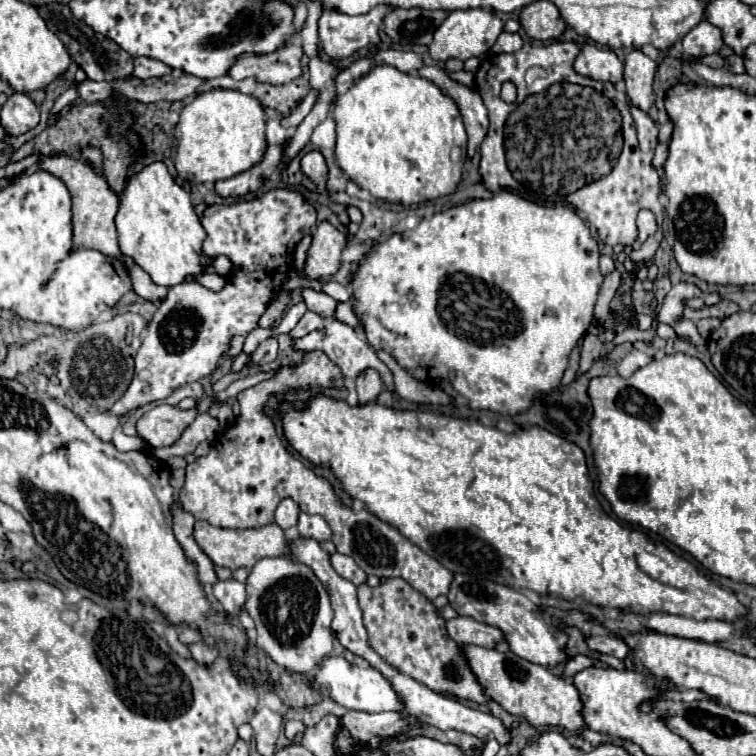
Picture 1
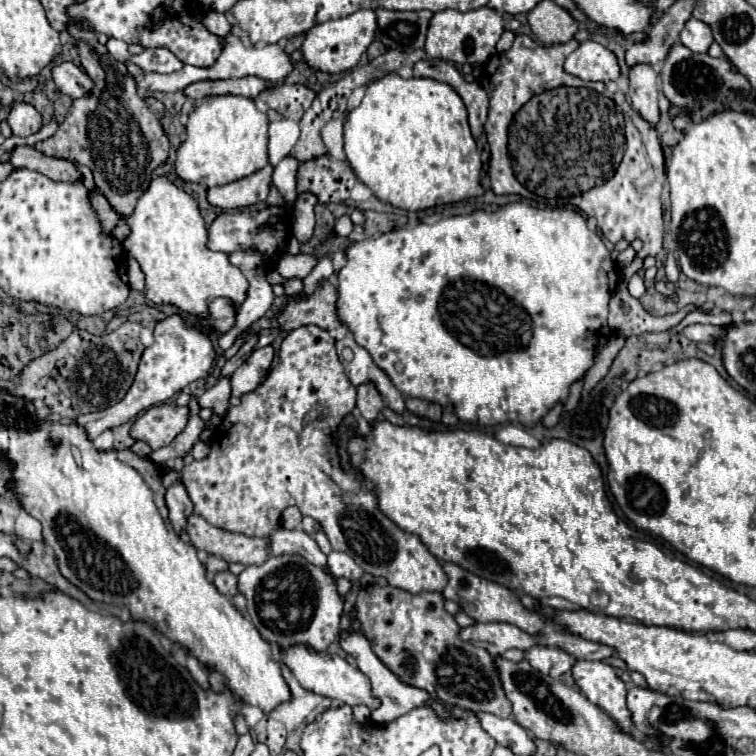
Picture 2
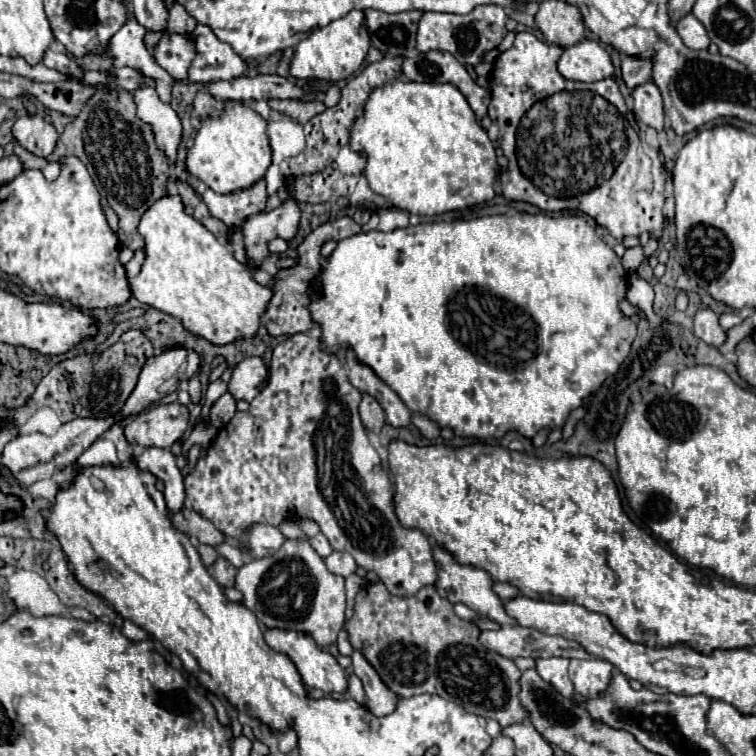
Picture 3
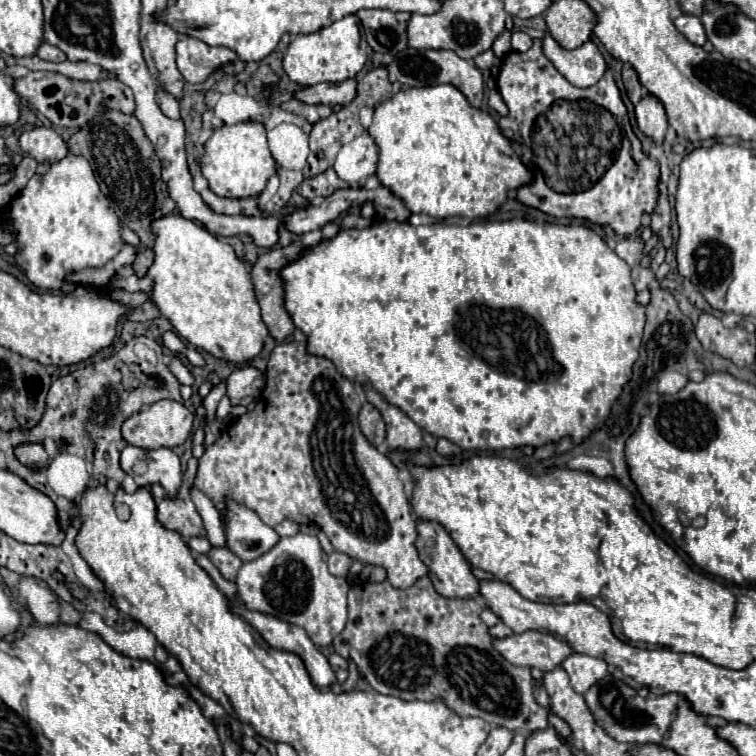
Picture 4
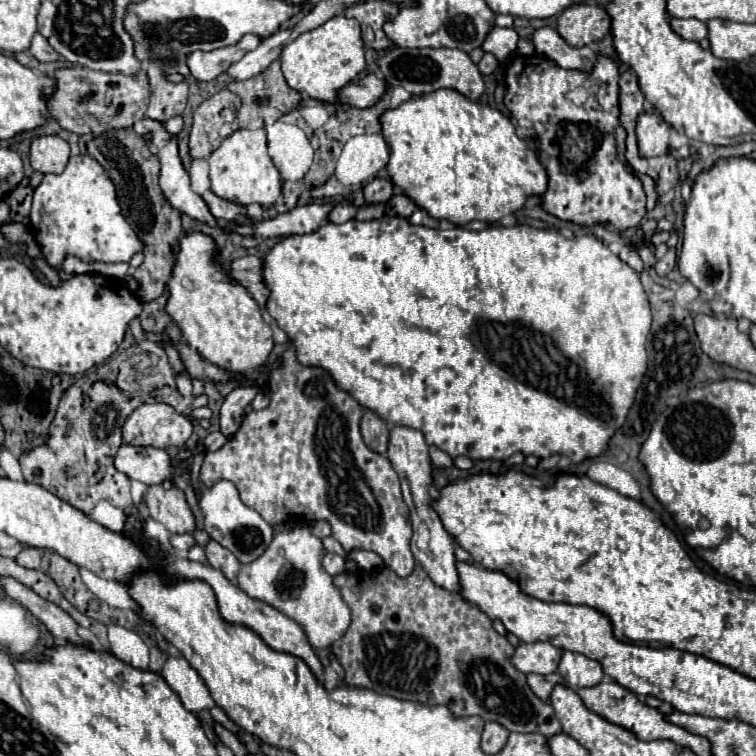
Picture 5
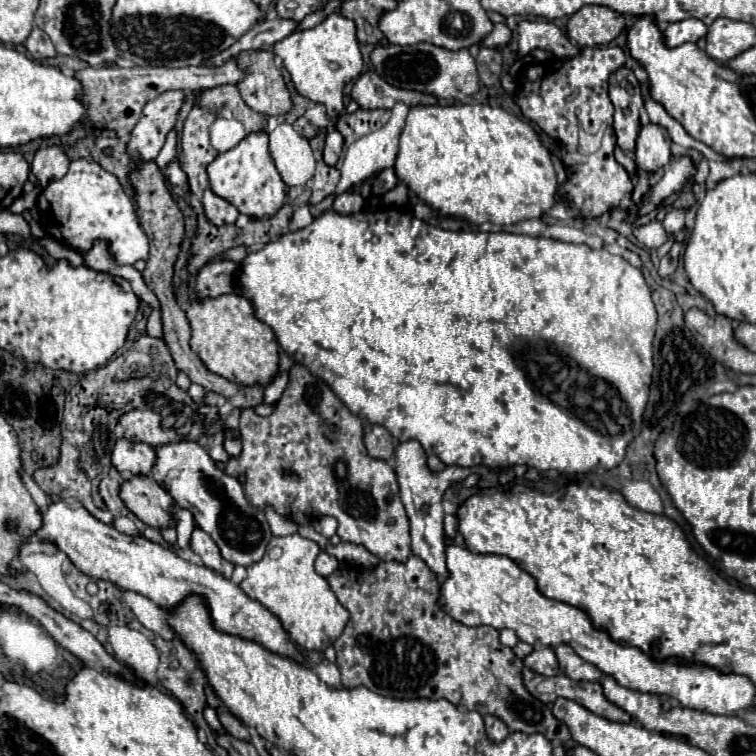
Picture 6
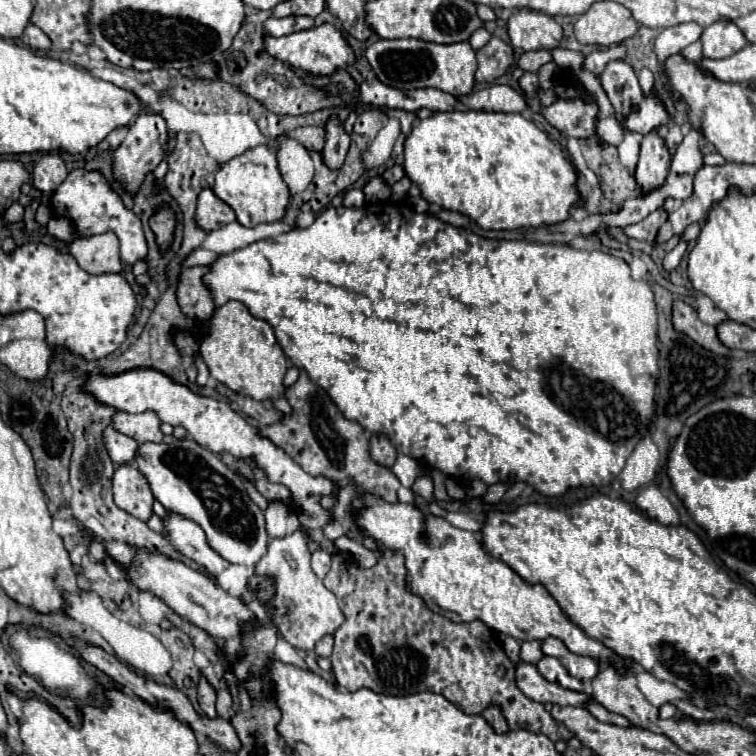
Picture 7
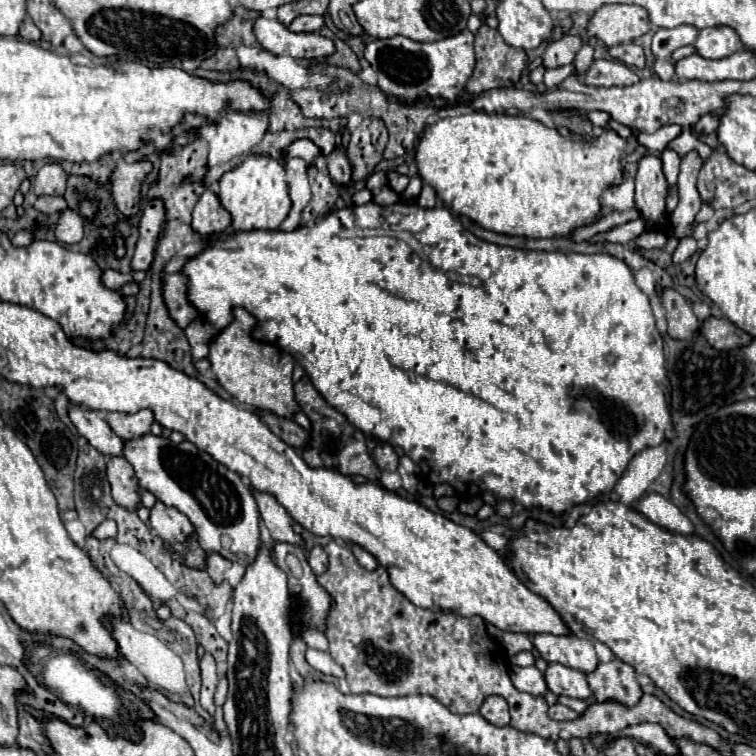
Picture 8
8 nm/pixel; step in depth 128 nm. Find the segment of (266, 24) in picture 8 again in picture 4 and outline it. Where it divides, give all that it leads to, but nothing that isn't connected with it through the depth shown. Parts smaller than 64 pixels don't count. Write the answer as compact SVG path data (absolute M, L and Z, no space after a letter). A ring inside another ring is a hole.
M344 16L334 24L320 28L312 34L296 34L284 54L284 72L298 86L314 86L320 82L342 82L354 78L366 64L368 44L360 30L360 20L352 16Z

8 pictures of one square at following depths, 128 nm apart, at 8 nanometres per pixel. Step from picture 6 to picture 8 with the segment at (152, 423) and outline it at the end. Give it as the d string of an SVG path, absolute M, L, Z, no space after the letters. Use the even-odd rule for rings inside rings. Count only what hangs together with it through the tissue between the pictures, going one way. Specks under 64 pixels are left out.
M140 410L136 414L108 412L106 422L122 440L132 440L132 438L138 438L138 436L150 432L150 424L154 422L154 414L150 410Z

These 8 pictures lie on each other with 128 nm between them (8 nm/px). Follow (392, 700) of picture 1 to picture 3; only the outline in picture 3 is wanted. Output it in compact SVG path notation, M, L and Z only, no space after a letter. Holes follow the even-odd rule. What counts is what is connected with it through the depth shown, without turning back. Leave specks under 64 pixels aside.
M264 630L264 640L266 644L276 650L276 652L282 652L286 654L288 658L292 658L292 662L296 664L304 684L308 688L320 688L322 692L330 694L330 692L346 692L348 688L348 682L346 682L346 674L344 670L340 668L340 664L336 662L336 658L328 652L324 652L322 648L316 646L316 642L308 636L308 634L300 634L296 630Z

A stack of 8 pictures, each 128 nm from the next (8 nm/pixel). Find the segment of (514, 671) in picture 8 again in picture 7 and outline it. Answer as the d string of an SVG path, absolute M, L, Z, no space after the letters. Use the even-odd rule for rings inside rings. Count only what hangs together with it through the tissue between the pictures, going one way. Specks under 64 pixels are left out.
M534 664L516 666L516 686L534 702L540 704L560 704L560 706L584 706L590 698L584 692L570 692L558 684L552 684L542 678Z

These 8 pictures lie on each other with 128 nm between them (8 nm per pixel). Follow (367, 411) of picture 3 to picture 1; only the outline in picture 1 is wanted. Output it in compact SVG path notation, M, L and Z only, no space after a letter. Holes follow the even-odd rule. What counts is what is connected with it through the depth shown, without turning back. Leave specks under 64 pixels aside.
M364 370L356 378L356 392L358 392L358 400L362 406L376 402L380 392L382 392L382 380L380 380L378 372L376 370Z

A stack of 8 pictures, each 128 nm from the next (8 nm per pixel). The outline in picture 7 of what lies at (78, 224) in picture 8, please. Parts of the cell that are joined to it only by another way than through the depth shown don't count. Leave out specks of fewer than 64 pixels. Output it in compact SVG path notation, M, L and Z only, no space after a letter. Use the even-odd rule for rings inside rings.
M52 216L52 220L48 222L48 234L58 238L58 240L64 240L64 242L72 242L76 236L76 228L74 224L68 220L68 218L58 218L58 216Z

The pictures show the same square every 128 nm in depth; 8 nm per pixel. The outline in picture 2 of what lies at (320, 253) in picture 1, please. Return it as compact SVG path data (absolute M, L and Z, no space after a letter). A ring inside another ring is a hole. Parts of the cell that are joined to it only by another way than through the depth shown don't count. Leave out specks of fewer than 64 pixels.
M282 252L276 262L276 272L284 278L306 278L314 266L316 266L314 256L306 256L306 254L292 256L288 252Z

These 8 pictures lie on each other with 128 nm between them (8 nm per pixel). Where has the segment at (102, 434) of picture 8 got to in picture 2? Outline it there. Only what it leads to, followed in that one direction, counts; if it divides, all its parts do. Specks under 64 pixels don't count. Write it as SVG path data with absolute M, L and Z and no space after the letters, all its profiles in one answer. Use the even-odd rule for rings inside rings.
M180 480L166 490L166 506L170 510L170 522L172 522L174 530L180 534L184 530L186 518L192 514L192 502Z

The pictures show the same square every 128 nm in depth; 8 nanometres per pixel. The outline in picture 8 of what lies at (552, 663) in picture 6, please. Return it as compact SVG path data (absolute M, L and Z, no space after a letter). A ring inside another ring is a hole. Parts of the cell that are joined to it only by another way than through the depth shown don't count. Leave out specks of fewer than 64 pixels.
M550 664L546 670L546 684L548 688L560 696L570 696L570 698L580 698L580 700L588 700L592 698L592 690L586 682L586 674L562 664Z

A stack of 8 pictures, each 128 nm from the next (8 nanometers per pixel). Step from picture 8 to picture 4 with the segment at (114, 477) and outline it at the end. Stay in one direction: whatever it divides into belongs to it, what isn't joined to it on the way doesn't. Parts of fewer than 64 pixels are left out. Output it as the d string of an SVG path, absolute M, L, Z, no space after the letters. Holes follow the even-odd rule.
M190 458L176 498L164 496L158 502L158 520L162 522L162 526L166 526L168 530L176 530L184 540L188 540L192 536L206 536L202 518L198 516L198 512L190 500L190 488L194 482L196 464L198 464L198 460Z

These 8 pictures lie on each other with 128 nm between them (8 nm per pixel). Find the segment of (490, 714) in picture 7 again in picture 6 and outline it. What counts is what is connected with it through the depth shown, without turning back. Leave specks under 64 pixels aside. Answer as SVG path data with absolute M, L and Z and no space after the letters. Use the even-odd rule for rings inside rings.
M488 714L488 716L484 716L484 722L486 722L486 734L494 742L502 742L510 734L508 726L504 722L500 722L500 718L496 718L496 716Z

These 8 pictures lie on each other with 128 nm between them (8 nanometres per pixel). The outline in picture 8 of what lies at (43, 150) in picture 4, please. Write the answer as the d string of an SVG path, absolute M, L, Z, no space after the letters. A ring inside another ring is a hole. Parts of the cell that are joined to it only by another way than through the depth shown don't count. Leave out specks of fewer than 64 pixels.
M46 164L34 178L34 192L36 196L64 196L66 180L68 176L60 164Z

